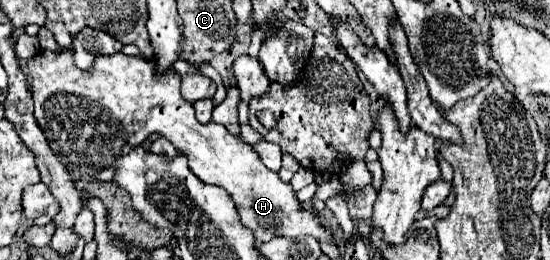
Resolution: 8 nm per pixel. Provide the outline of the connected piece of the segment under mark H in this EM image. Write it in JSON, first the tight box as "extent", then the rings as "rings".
{"extent":[28,49,334,243],"rings":[[[66,49],[60,55],[52,51],[40,51],[36,57],[32,57],[28,61],[28,79],[32,79],[30,85],[32,85],[34,115],[38,119],[38,125],[42,127],[50,149],[66,165],[68,173],[74,179],[94,177],[96,171],[110,167],[114,159],[130,153],[148,135],[158,133],[166,137],[180,155],[188,157],[188,167],[200,181],[224,187],[230,193],[242,217],[242,223],[254,233],[258,243],[270,241],[272,237],[278,237],[278,235],[284,235],[284,237],[312,235],[318,241],[334,241],[332,233],[312,213],[300,211],[298,199],[290,183],[282,183],[274,171],[266,169],[258,153],[252,151],[248,143],[244,143],[242,139],[236,139],[220,123],[214,123],[214,121],[204,123],[204,125],[198,123],[198,119],[194,117],[192,103],[180,95],[180,75],[174,69],[166,69],[164,73],[158,73],[156,63],[150,59],[114,53],[114,55],[98,57],[88,71],[82,71],[74,65],[72,49]]]}

